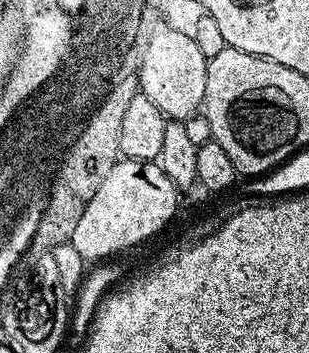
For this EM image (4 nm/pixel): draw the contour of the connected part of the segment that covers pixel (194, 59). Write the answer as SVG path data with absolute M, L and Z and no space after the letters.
M154 30L149 31L148 37L141 43L142 58L138 62L140 74L138 76L138 88L160 112L170 120L185 120L202 110L204 100L204 84L206 83L206 63L208 59L204 52L200 52L196 40L189 33L182 30Z

